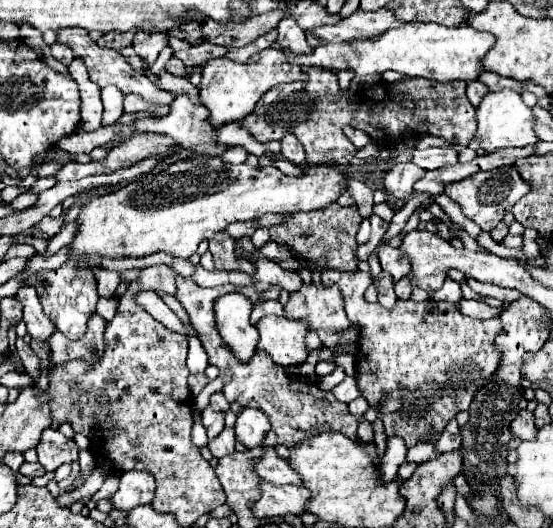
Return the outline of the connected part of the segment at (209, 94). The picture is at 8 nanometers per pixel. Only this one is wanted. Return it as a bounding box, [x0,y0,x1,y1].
[201,47,307,127]

